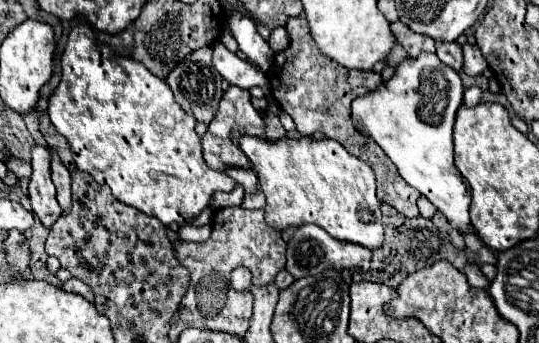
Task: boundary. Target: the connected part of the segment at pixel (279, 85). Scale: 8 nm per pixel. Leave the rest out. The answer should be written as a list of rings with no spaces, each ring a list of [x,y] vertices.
[[[292,17],[286,25],[286,31],[290,35],[290,47],[284,49],[282,53],[276,55],[274,65],[268,71],[268,81],[274,99],[286,111],[294,123],[296,129],[302,135],[312,135],[314,131],[322,131],[328,139],[340,141],[352,155],[358,159],[366,161],[372,171],[376,173],[376,183],[378,183],[378,199],[392,205],[398,213],[404,217],[416,217],[418,207],[416,199],[420,197],[414,187],[410,187],[396,171],[394,163],[386,159],[386,153],[366,135],[360,135],[354,129],[354,123],[350,119],[350,103],[358,95],[366,95],[382,83],[382,77],[372,71],[354,71],[346,69],[338,63],[334,63],[330,57],[322,55],[308,31],[306,17]]]

